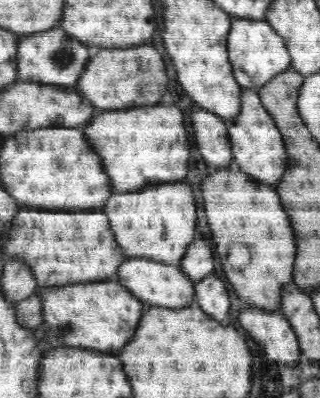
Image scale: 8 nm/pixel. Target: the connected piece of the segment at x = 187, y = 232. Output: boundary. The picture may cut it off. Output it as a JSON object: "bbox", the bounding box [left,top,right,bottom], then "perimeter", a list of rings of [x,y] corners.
{"bbox":[101,181,197,265],"perimeter":[[[186,181],[163,182],[125,193],[113,193],[101,209],[107,214],[116,242],[127,258],[151,258],[180,265],[197,229],[195,196]]]}

